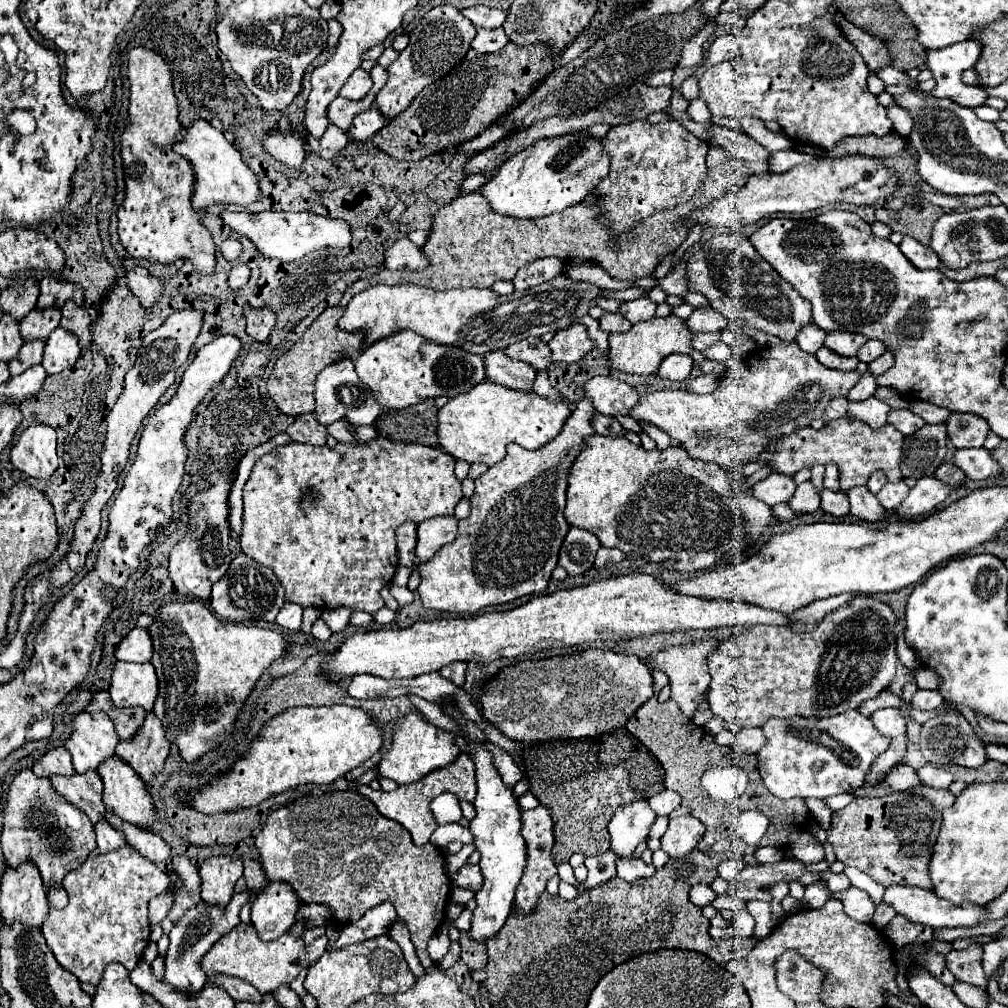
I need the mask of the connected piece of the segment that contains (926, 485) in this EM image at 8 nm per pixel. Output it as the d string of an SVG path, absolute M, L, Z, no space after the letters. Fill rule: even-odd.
M922 477L918 479L918 483L910 489L908 499L896 509L896 513L902 519L912 519L912 517L920 517L926 515L930 511L934 511L942 501L946 501L950 495L958 493L958 489L966 489L966 483L960 487L950 487L948 483L936 479L936 477Z

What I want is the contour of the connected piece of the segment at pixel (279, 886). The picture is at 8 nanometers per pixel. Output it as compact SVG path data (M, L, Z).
M268 883L252 901L252 925L264 941L278 939L296 923L298 909L300 897L288 883Z

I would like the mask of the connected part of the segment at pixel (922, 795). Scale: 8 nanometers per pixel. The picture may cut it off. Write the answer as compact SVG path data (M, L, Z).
M926 785L878 799L856 797L850 805L832 813L828 841L832 843L838 861L858 867L882 887L916 885L934 891L928 873L930 845L936 843L944 807L950 807L952 803L954 795L948 789L932 789Z

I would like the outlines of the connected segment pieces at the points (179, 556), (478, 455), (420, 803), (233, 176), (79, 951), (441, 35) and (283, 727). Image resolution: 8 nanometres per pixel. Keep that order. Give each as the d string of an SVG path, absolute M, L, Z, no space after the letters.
M224 475L214 487L198 493L188 507L190 529L184 535L184 539L178 545L174 545L174 549L170 551L170 567L168 567L170 577L174 581L174 589L180 595L194 595L196 599L208 601L212 583L222 579L222 575L226 573L232 561L230 549L228 549L228 541L230 541L228 493L230 493L230 487L232 485L228 483L228 477Z
M486 379L470 391L450 399L438 411L438 437L442 449L456 459L494 465L506 457L508 443L518 443L524 449L544 447L560 435L570 413L572 407L564 395L550 401L534 391L516 391Z
M462 753L460 759L456 759L456 763L450 763L448 767L442 767L440 771L432 771L432 775L426 775L424 779L420 779L416 783L400 785L398 789L394 789L390 793L386 793L382 789L374 791L370 785L354 785L354 789L360 795L368 797L384 817L398 821L404 829L408 829L416 845L426 845L430 835L434 833L434 815L432 815L432 809L430 809L432 799L438 797L440 793L452 793L458 799L472 803L472 799L476 795L476 777L474 777L472 759L468 759L468 755Z
M196 121L184 135L182 143L174 145L174 151L186 157L196 173L196 195L192 205L200 211L210 205L230 203L230 205L242 205L248 207L262 199L260 191L260 179L258 175L244 163L240 151L226 139L222 141L222 131L212 125L202 125L202 121Z
M120 847L104 855L92 853L86 863L64 877L62 885L70 901L60 911L50 909L42 927L42 935L56 961L74 973L78 981L92 985L100 983L104 967L112 961L132 971L148 945L148 901L168 889L168 873L158 869L136 849Z
M442 5L428 11L422 17L420 25L410 33L408 47L388 67L388 83L376 97L376 105L382 115L386 115L388 119L400 115L426 85L442 79L468 53L474 35L476 27L472 27L472 23L468 23L468 19L456 7Z
M290 707L268 721L248 753L230 773L216 779L212 785L202 787L200 793L192 795L180 791L178 797L206 813L244 809L302 783L332 783L376 755L382 743L384 731L374 717L364 709L360 711L360 707Z

